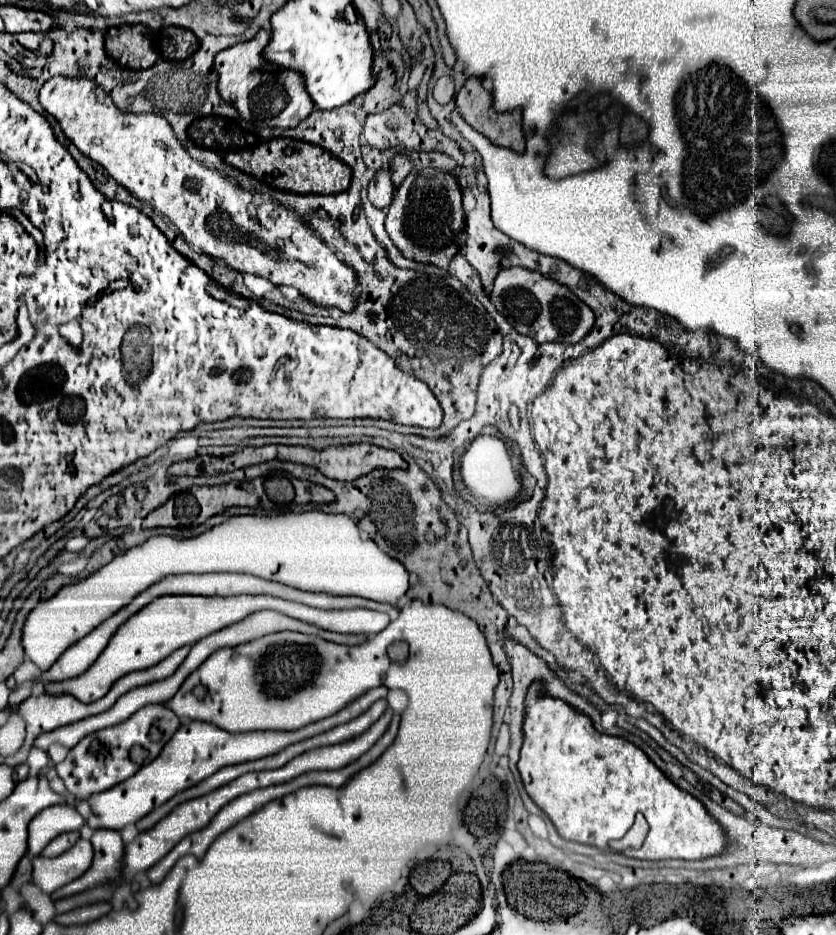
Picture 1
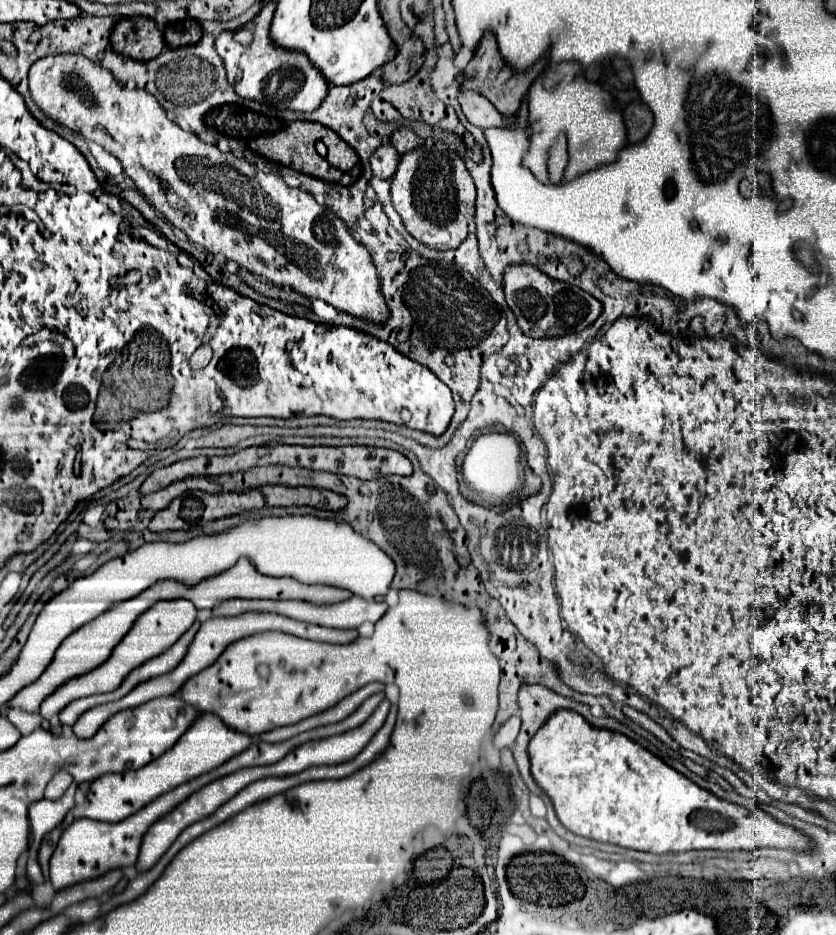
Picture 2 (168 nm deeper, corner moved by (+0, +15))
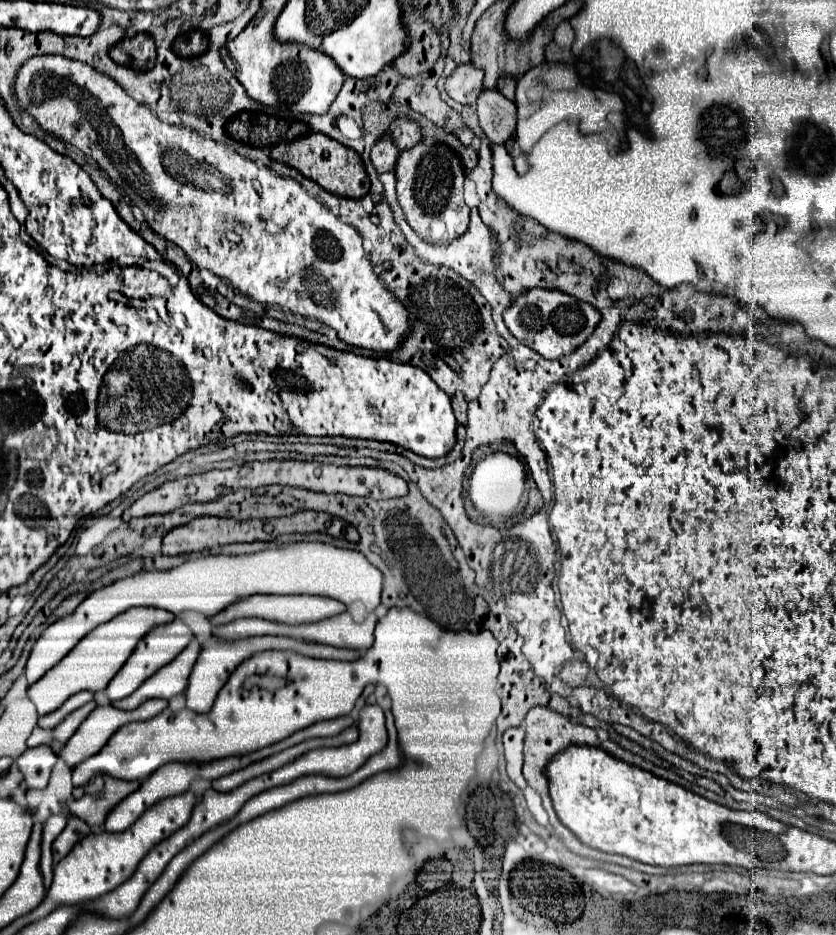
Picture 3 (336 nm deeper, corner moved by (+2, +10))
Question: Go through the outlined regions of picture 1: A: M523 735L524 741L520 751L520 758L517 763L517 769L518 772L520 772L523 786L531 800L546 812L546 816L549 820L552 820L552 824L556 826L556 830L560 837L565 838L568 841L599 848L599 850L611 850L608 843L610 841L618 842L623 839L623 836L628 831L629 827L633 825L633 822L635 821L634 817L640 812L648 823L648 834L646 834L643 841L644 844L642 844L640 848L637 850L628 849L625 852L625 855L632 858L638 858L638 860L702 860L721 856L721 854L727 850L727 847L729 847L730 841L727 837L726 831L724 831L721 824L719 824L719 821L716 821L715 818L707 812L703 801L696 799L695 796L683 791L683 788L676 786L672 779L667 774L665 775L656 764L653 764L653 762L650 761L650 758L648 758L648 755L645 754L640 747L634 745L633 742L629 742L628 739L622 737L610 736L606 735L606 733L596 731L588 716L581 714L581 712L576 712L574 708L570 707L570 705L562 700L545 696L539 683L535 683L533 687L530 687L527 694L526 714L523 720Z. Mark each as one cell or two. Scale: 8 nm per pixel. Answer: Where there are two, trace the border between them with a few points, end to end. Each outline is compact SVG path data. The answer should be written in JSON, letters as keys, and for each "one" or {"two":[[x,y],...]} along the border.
{"A":"one"}

